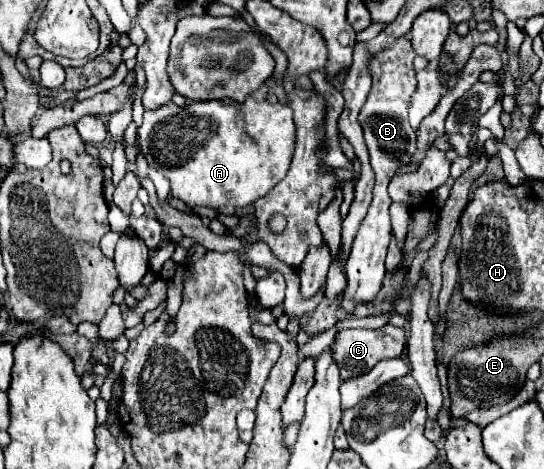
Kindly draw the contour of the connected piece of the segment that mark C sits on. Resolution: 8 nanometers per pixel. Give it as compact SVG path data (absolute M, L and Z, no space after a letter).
M385 324L379 330L341 330L341 332L337 332L335 342L331 344L331 352L333 352L335 362L339 364L341 382L345 382L349 378L357 378L357 376L369 372L379 360L401 356L405 346L407 346L407 330Z

